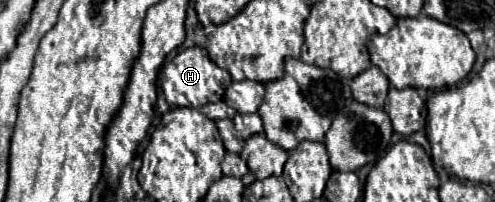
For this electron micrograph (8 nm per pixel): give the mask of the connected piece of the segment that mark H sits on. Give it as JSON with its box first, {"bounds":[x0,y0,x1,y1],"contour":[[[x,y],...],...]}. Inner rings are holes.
{"bounds":[162,47,232,107],"contour":[[[190,47],[180,51],[170,63],[163,67],[162,91],[166,101],[174,107],[202,107],[206,103],[220,101],[226,87],[232,83],[232,77],[226,69],[220,69],[214,61],[210,61],[208,51],[202,47]]]}

